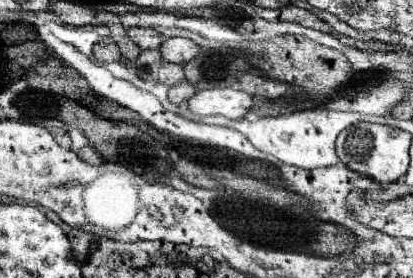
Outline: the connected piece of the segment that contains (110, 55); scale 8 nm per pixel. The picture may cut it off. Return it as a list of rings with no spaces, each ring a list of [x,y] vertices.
[[[101,38],[95,44],[93,54],[95,54],[95,58],[99,62],[115,62],[115,60],[121,60],[121,50],[119,50],[119,46],[111,38]]]

